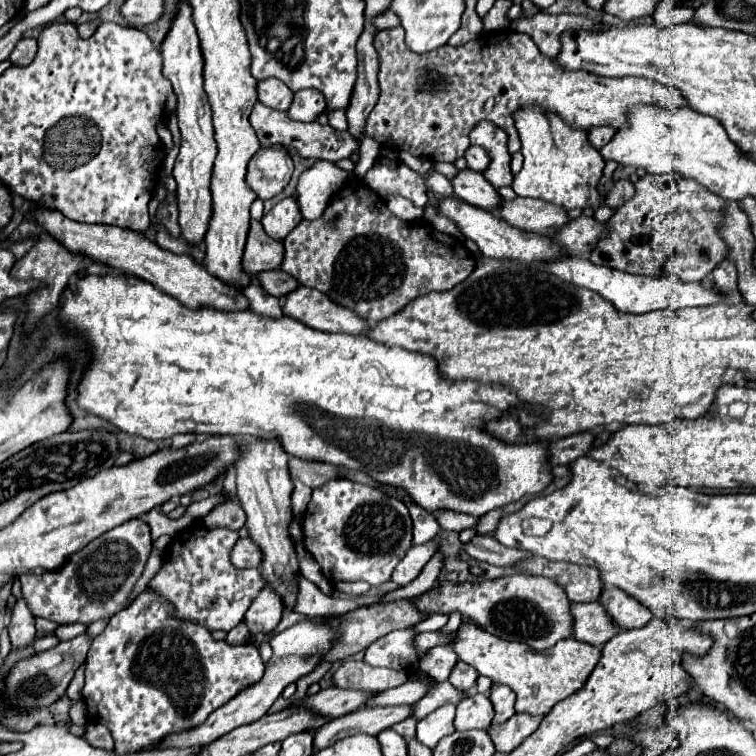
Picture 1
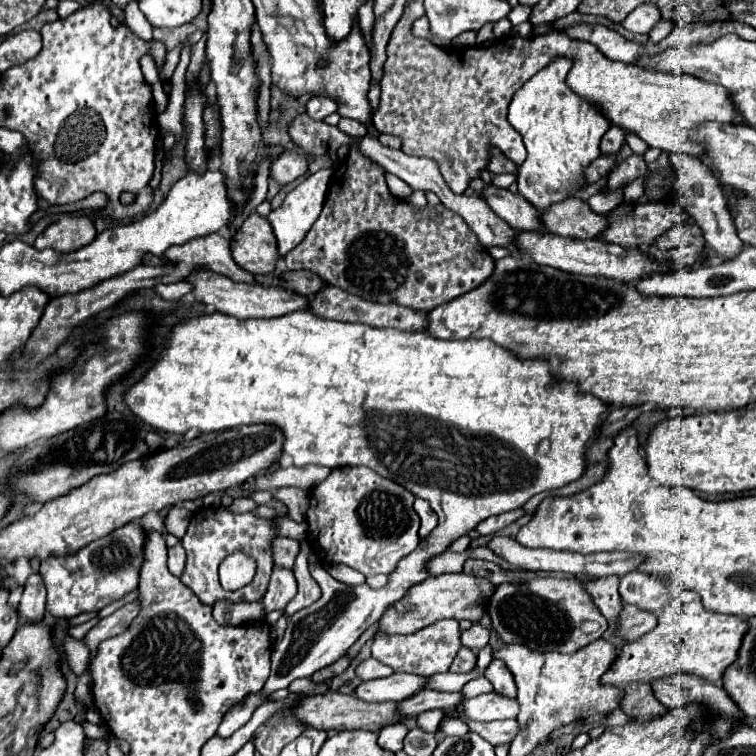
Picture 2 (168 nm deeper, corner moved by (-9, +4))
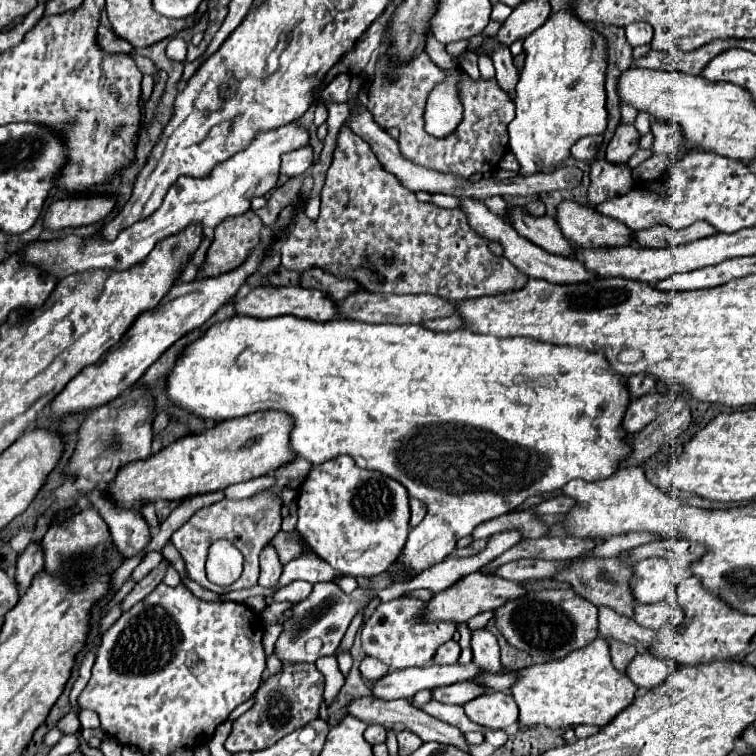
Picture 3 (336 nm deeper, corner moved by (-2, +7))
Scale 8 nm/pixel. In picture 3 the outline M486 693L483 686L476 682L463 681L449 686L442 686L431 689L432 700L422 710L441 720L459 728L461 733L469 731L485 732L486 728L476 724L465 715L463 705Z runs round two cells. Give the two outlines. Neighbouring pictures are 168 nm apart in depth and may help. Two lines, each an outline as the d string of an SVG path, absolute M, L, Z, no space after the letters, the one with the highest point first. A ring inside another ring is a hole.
M471 680L431 689L433 700L451 705L464 705L469 700L473 700L483 693L486 693L483 686Z
M432 699L422 710L442 722L447 722L447 724L452 724L455 728L459 728L461 733L467 733L469 731L484 733L486 731L484 726L476 724L476 722L471 721L465 715L463 705L443 704L443 702L436 702L436 700Z

